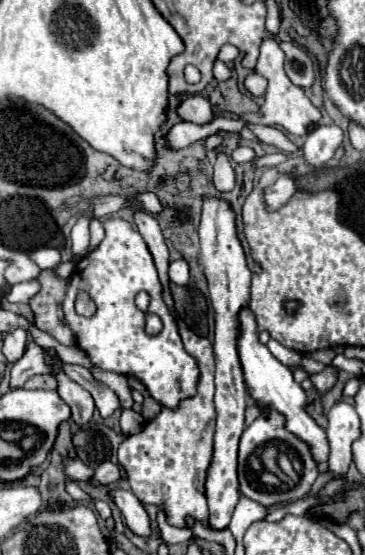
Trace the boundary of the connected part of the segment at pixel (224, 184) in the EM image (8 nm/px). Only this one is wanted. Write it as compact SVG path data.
M218 152L218 156L216 156L214 186L220 192L230 192L234 188L234 170L230 166L230 158L224 152Z

